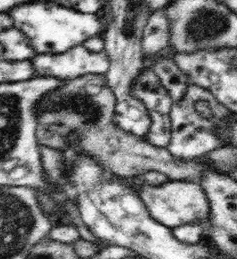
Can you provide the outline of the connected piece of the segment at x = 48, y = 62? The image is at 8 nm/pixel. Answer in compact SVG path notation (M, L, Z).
M82 45L71 47L62 54L37 54L31 62L35 76L58 81L87 74L104 74L110 68L110 59L105 50L86 53Z

